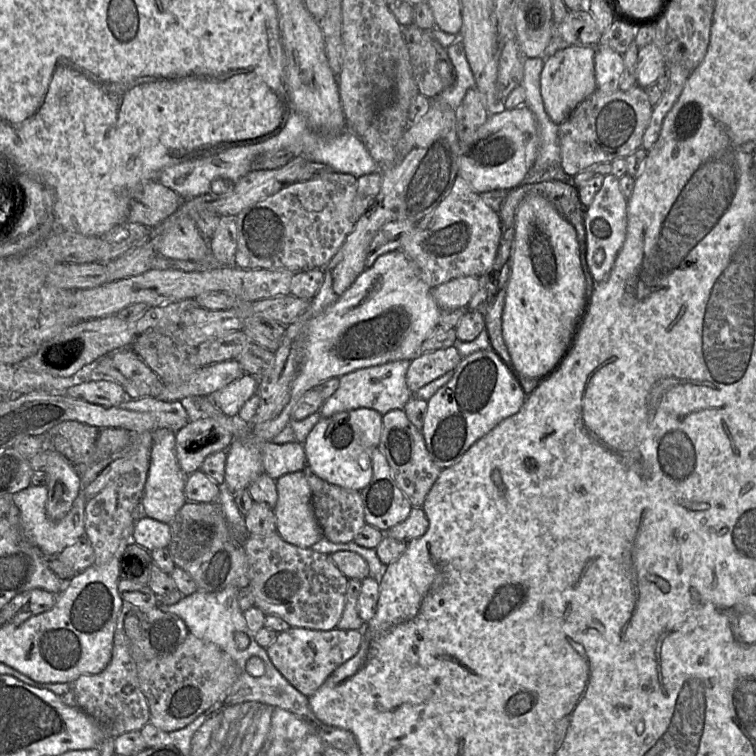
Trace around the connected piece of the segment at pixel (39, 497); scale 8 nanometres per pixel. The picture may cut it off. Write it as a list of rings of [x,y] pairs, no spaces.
[[[30,486],[18,493],[11,495],[13,503],[19,510],[19,529],[25,540],[38,547],[42,553],[53,558],[65,548],[70,547],[79,540],[85,532],[85,493],[79,490],[70,511],[59,521],[52,521],[46,514],[46,502],[48,497],[48,486]]]

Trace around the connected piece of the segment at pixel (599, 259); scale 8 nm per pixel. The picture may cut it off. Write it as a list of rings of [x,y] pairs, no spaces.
[[[613,174],[604,177],[600,190],[592,203],[586,207],[586,263],[596,283],[608,278],[616,257],[623,246],[627,230],[627,201],[619,188],[619,178]]]

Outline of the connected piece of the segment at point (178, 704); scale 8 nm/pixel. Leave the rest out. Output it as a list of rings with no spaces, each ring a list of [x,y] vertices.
[[[127,617],[124,629],[130,652],[137,661],[139,685],[149,706],[149,723],[162,731],[169,733],[189,725],[218,701],[238,678],[238,666],[226,651],[192,633],[173,653],[143,661],[138,645],[142,629],[137,618]]]

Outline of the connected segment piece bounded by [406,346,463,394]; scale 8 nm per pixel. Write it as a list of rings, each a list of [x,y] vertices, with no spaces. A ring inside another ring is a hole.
[[[455,347],[437,350],[422,354],[410,361],[406,373],[406,383],[413,394],[426,384],[441,377],[449,371],[453,371],[462,356]]]

